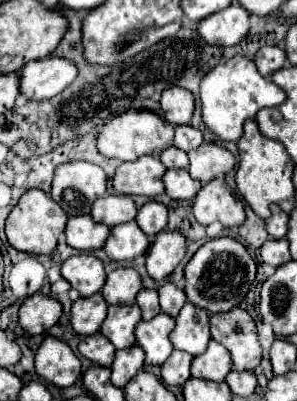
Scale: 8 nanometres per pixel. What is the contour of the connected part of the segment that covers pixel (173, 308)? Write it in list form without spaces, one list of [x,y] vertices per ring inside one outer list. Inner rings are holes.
[[[164,283],[160,289],[160,307],[166,315],[170,317],[176,317],[182,309],[182,305],[186,303],[186,293],[180,285],[174,285],[174,283]]]

